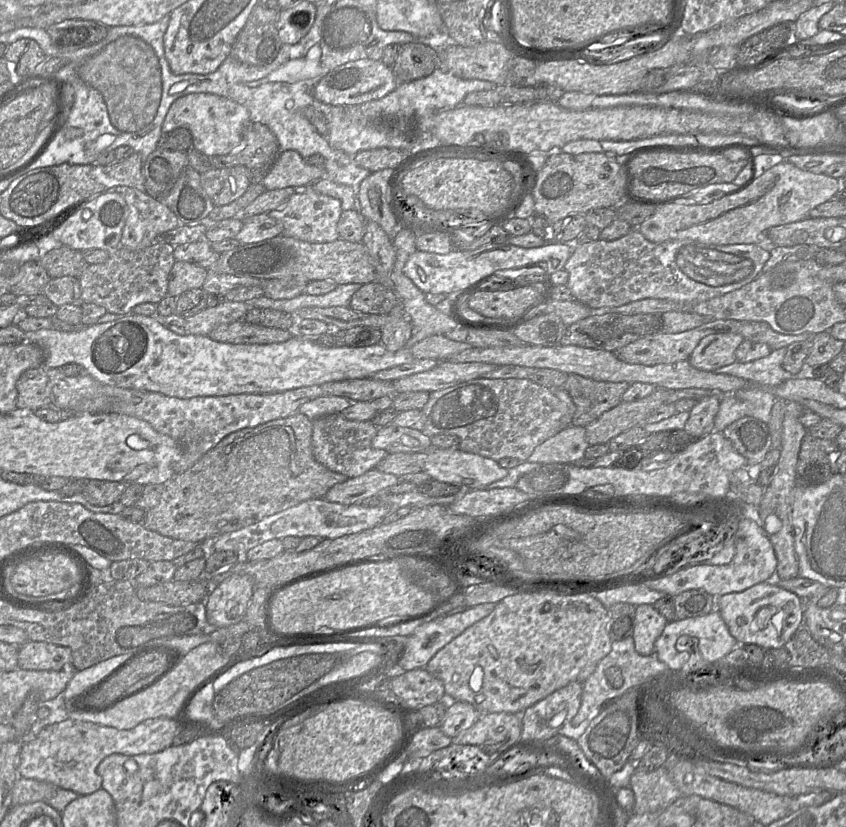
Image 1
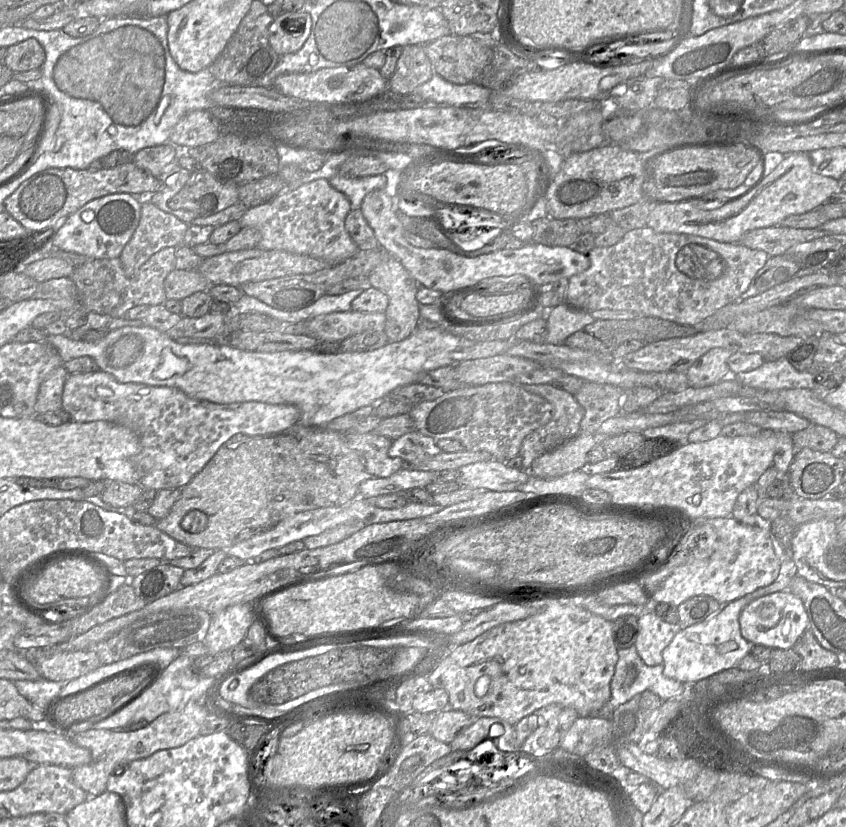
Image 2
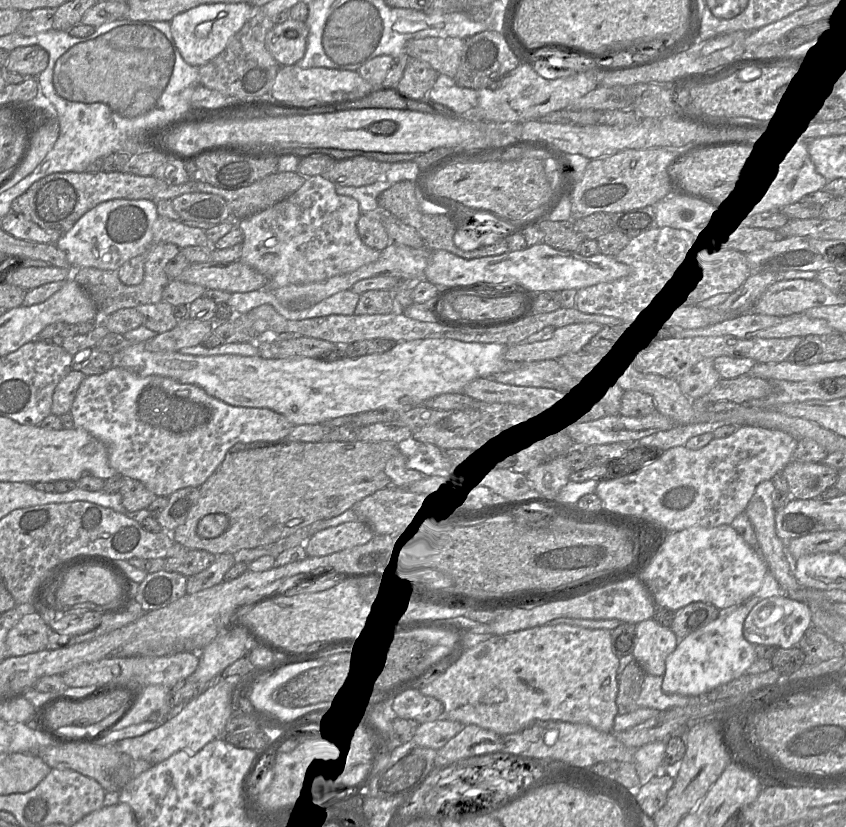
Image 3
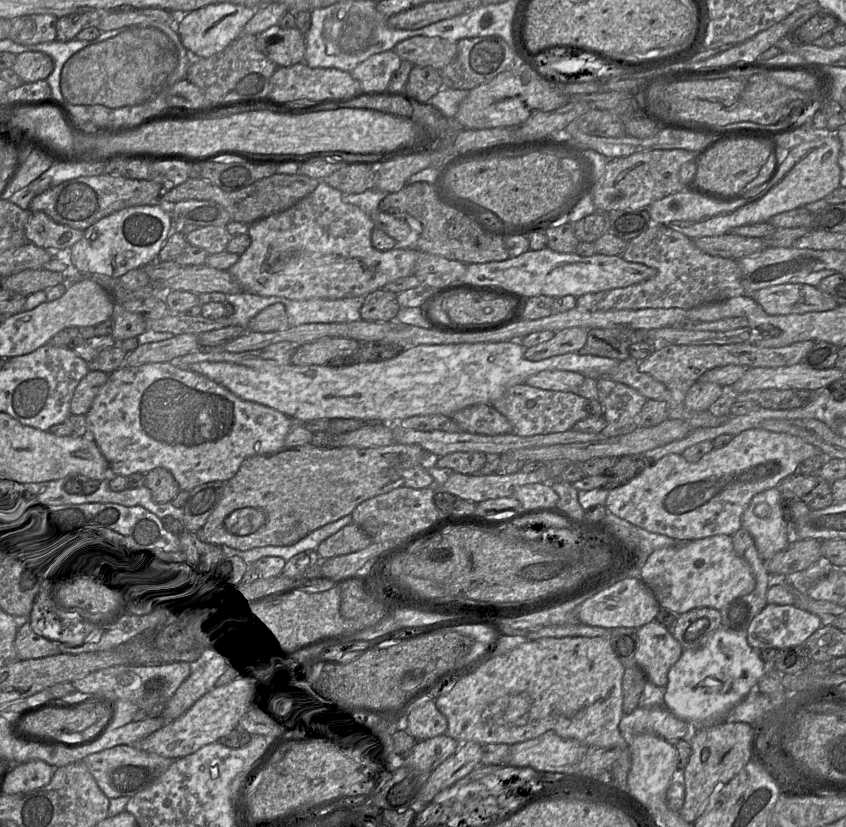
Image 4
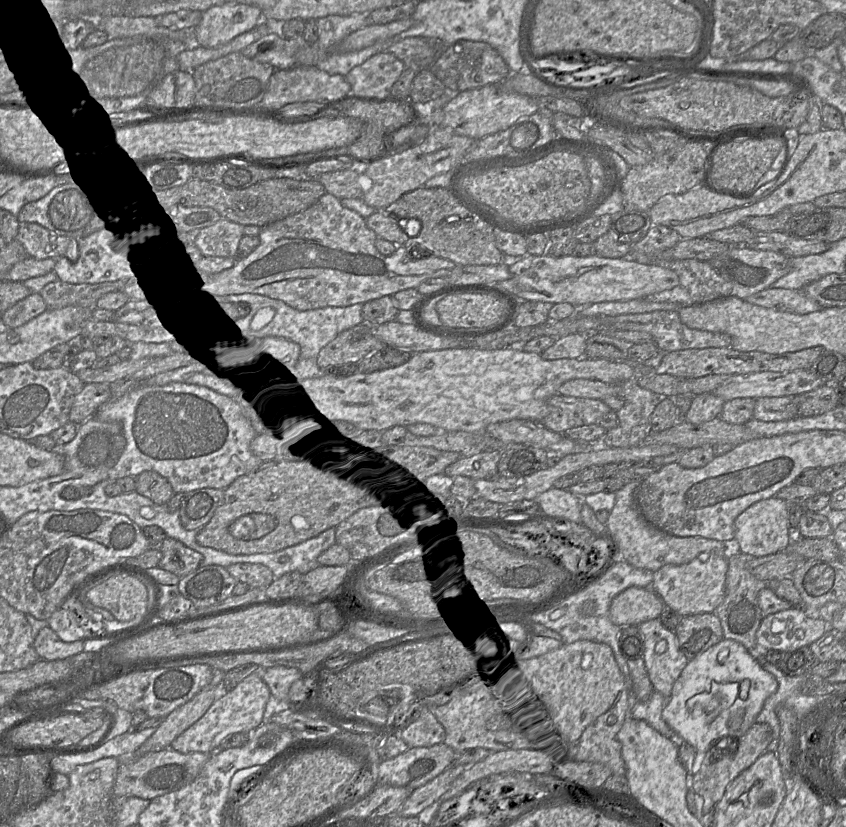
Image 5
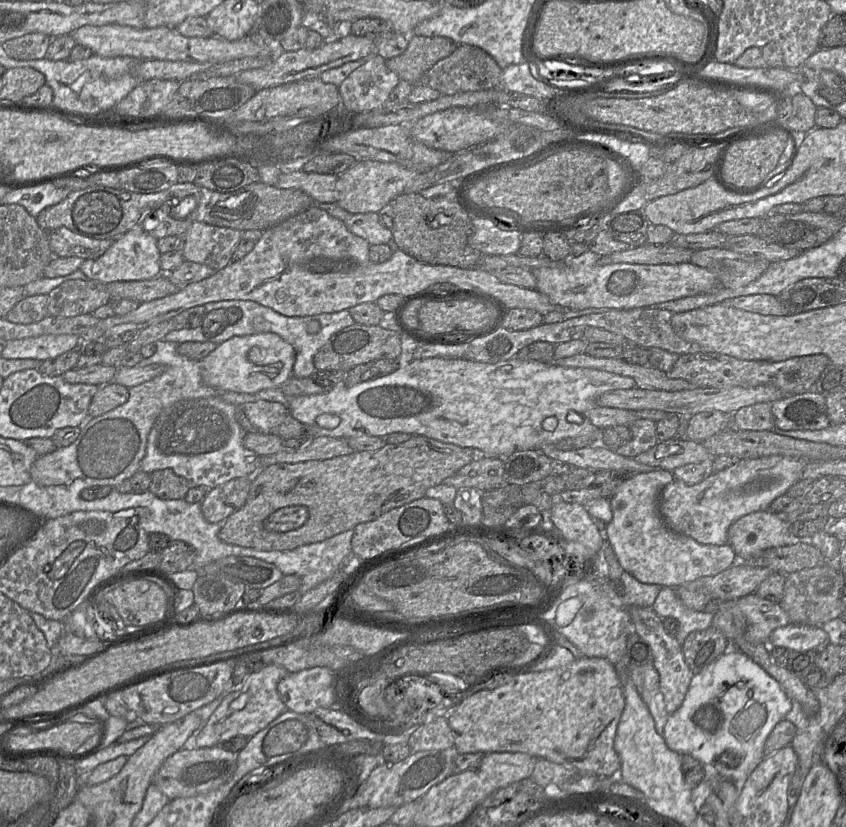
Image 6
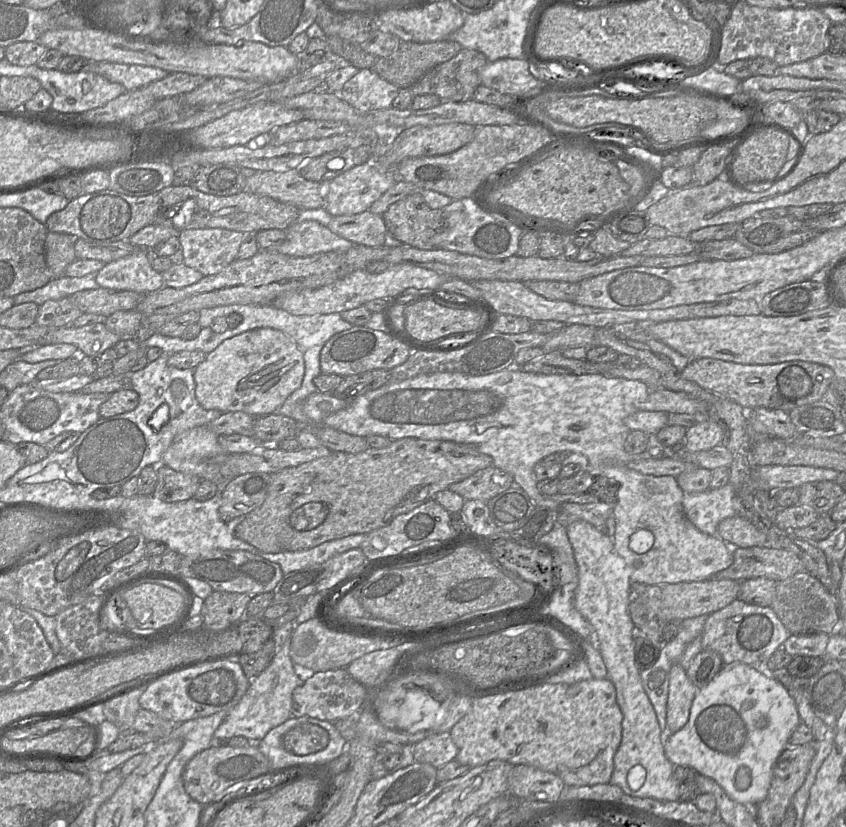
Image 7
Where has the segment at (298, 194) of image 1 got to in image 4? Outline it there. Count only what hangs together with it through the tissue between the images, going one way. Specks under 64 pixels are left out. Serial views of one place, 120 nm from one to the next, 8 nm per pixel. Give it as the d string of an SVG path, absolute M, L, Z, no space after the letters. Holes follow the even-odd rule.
M319 181L313 192L289 209L247 224L249 245L228 271L240 284L242 291L259 296L276 296L290 300L365 297L384 288L389 282L413 275L420 253L409 247L376 250L371 243L374 228L375 224L368 214L359 207L344 202L339 190Z

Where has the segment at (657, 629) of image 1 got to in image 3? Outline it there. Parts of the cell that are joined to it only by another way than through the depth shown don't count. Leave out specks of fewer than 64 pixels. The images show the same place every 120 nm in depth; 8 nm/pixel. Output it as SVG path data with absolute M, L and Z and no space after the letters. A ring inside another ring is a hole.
M650 618L636 624L636 644L632 654L645 673L663 676L666 658L677 644L678 638L670 627Z

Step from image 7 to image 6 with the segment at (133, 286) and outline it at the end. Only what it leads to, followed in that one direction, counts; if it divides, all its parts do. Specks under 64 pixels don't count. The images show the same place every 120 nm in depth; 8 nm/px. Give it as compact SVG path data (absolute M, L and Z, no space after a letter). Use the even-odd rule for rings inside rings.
M141 223L117 238L111 247L98 259L85 259L80 270L90 280L104 284L117 281L135 281L155 278L162 273L160 267L161 253L157 247L157 239L146 233Z

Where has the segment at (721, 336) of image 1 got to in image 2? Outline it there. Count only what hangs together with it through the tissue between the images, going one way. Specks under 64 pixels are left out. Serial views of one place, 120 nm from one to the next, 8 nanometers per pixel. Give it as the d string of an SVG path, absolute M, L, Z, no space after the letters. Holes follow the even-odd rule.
M713 348L699 358L687 371L690 387L703 388L729 377L728 358L732 352Z

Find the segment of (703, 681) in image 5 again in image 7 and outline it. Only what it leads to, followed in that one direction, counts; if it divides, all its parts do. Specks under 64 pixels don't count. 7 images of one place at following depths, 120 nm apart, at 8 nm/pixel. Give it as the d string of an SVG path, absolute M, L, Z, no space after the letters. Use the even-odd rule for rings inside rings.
M728 664L707 686L698 689L688 722L666 739L664 751L674 765L687 766L696 773L710 777L735 801L756 806L767 797L773 768L800 723L793 697L782 683L765 670L765 665Z

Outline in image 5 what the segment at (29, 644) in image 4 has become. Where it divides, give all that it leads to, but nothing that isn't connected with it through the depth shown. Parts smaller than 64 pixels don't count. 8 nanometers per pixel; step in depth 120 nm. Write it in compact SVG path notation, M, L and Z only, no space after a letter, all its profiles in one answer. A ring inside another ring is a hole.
M48 625L39 630L35 637L34 646L40 657L45 660L59 660L84 651L84 640L67 642Z

